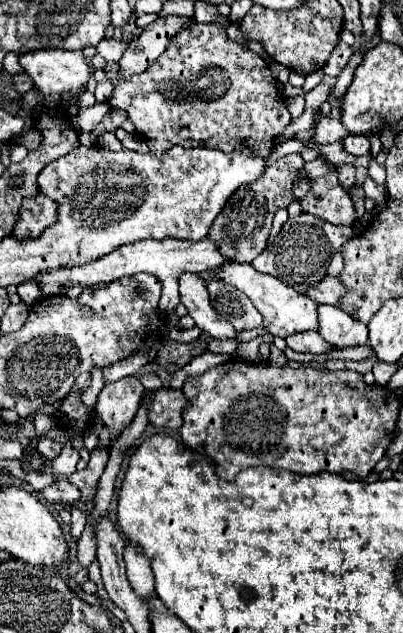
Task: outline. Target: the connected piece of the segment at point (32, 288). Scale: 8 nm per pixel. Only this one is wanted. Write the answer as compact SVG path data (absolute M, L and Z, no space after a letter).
M29 280L25 284L19 284L17 286L17 294L19 298L25 302L25 304L35 304L39 298L41 298L41 290L39 290L39 284L35 280Z

